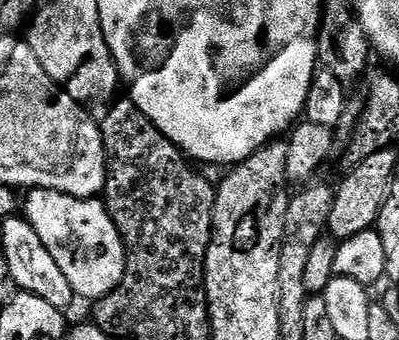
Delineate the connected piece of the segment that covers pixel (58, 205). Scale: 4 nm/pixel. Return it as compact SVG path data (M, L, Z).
M34 188L22 200L22 216L30 226L34 226L34 234L42 238L42 246L50 250L50 258L58 262L58 270L66 274L66 282L70 282L73 293L77 297L85 296L89 302L95 302L100 297L113 292L122 282L124 273L124 243L110 218L108 209L100 198L83 200L70 194L62 194L58 190Z

